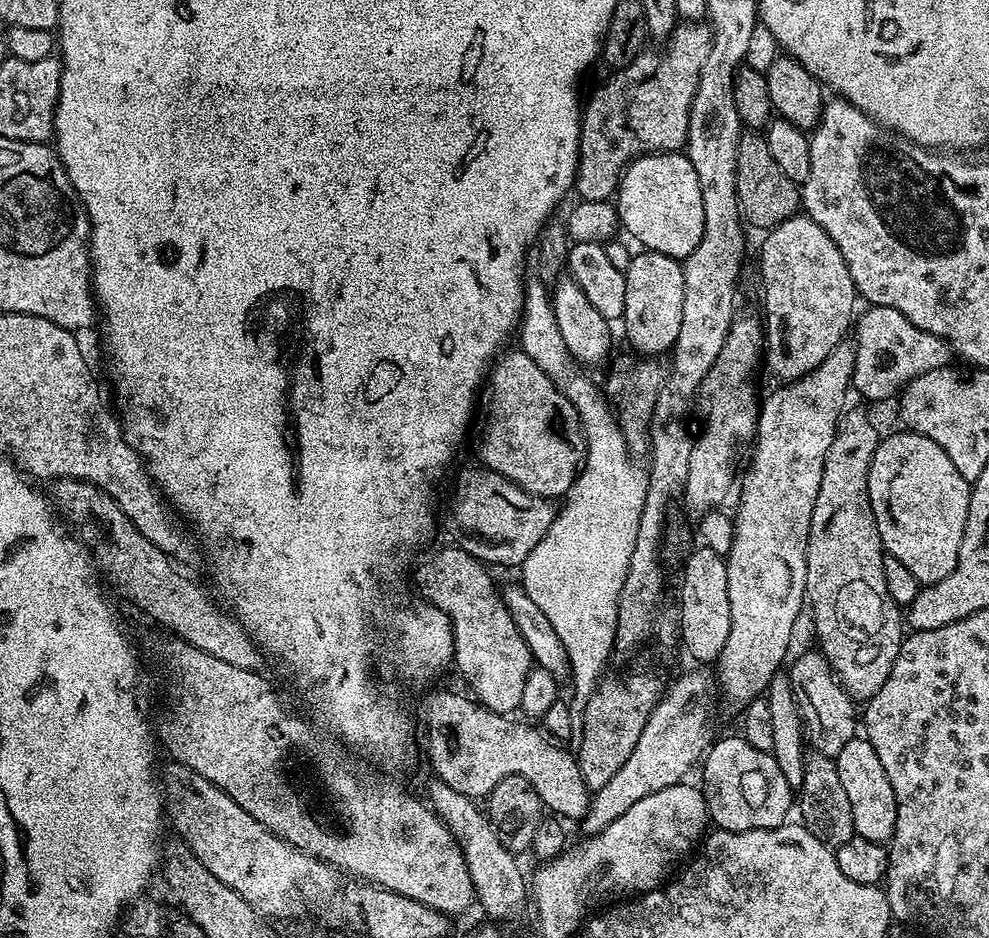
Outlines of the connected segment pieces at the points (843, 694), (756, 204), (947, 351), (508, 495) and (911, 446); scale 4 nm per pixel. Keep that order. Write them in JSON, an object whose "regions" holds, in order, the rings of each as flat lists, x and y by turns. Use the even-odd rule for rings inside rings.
{"regions":[[[804,650,799,655,793,662,792,669,787,669,786,675,792,683,796,704,800,707,807,747,812,752,821,752,823,756,834,758,842,750,842,746,846,746,846,742,857,739,857,705,836,679,836,673,832,671,823,652]],[[748,130,738,142,738,158,736,159,736,193,740,199,740,210,743,219,749,225,763,230,771,230,786,218,797,215,802,204,802,192,798,185,774,162,770,155,770,146,766,146,763,135]],[[872,306,867,310,859,313,854,324,856,369,852,375,852,388,866,399,888,400,892,395,893,399,918,374,949,367,948,359,953,359,954,353,942,338,918,330,914,322,904,324,904,316,896,316,898,310,893,308]],[[468,468,460,476,456,501,448,512,448,528,460,549,485,565,520,566,550,530,557,513,552,504,551,499,530,494,489,468]],[[911,430,903,431,893,436,885,435,874,450,868,475,870,506,874,510,885,553,898,558,898,562,902,562,902,566,906,566,906,570,910,570,910,574,914,574,921,585,937,584,950,575,958,562,972,490,969,480,958,474,954,462,946,458,946,450,942,450,938,442,930,442,930,438]]]}

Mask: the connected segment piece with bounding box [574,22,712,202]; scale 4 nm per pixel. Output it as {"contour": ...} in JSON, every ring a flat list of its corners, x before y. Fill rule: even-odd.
{"contour":[[680,22,663,41,660,56,641,51,625,68,617,68,605,84,600,84,586,100,580,114,580,153,576,163,574,192,580,200,611,201,620,187,624,169,638,156,653,152,680,152,688,142,690,106,698,86,702,62,712,45,712,26,707,22]]}

